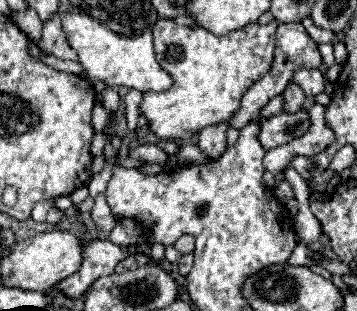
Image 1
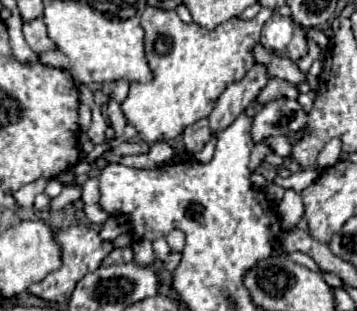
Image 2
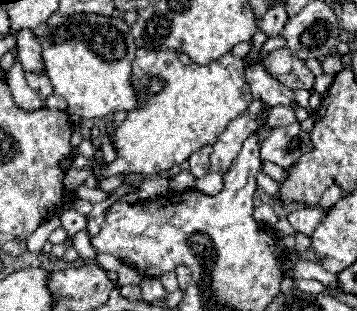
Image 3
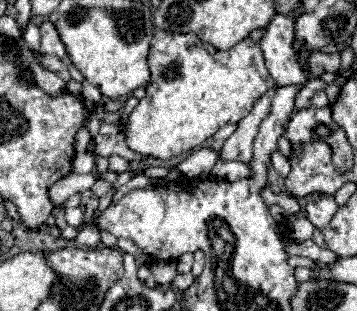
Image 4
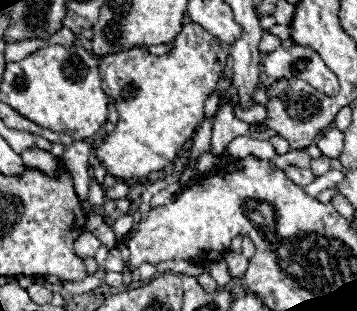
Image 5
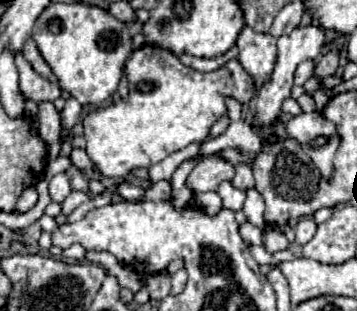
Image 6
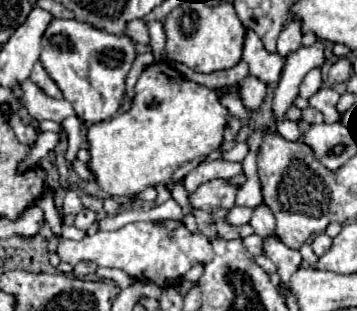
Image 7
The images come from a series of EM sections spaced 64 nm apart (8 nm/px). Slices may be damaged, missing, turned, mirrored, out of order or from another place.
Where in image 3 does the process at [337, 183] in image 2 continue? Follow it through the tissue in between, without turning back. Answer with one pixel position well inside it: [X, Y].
[352, 228]

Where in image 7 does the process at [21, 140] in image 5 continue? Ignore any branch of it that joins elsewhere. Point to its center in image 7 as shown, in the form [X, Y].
[40, 107]

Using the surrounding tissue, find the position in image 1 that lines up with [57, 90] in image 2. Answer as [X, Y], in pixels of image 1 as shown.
[67, 95]

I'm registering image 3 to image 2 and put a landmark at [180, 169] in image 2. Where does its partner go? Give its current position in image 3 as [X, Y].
[184, 197]

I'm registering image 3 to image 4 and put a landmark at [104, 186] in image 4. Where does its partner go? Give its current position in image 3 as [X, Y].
[86, 207]

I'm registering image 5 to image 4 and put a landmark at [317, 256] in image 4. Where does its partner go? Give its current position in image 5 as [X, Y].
[348, 179]

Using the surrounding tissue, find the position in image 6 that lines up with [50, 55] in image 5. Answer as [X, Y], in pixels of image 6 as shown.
[98, 13]

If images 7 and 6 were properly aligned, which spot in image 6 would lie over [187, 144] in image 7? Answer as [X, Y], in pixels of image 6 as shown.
[176, 131]

